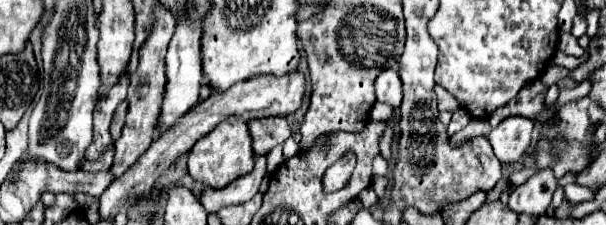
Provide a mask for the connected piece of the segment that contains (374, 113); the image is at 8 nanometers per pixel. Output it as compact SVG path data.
M375 102L373 108L371 108L371 118L373 120L387 122L391 118L391 114L393 114L393 108L391 106L385 106L385 104L379 104L379 102Z

